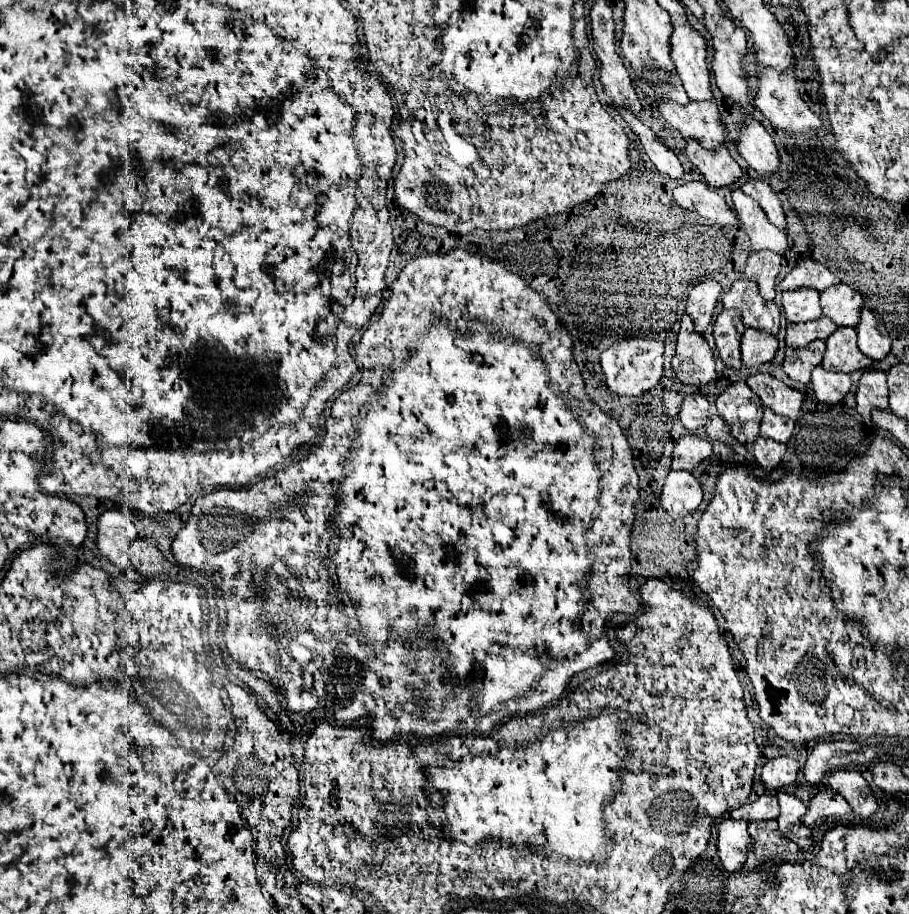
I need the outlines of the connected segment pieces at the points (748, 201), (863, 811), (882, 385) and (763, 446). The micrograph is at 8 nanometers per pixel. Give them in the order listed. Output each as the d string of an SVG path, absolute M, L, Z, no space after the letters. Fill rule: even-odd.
M740 189L732 191L732 201L735 204L737 218L751 240L753 250L773 250L777 254L785 254L787 250L787 234L773 226L761 206L749 196L745 196Z
M837 770L829 776L829 788L839 792L855 814L871 816L877 812L877 798L857 770Z
M881 370L863 372L857 388L857 412L869 420L873 410L887 408L887 376Z
M759 436L755 442L747 444L747 450L755 456L757 464L759 464L765 472L771 472L771 470L773 470L773 468L777 468L777 466L779 466L779 462L783 460L785 444Z

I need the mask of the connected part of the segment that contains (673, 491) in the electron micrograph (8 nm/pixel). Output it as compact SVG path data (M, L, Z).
M671 472L661 492L661 504L673 518L697 510L703 500L703 490L691 472Z

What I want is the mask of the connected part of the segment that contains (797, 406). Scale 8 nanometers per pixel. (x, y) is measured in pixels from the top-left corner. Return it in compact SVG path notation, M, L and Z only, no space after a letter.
M763 372L749 376L747 384L755 394L759 394L761 404L771 408L775 414L791 418L791 420L799 418L799 410L801 410L801 402L803 402L801 392L789 388L781 380L771 378L769 374L763 374Z

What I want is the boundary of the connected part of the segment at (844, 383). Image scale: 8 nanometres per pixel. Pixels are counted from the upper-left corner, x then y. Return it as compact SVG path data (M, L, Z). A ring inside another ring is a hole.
M817 366L811 374L811 386L813 386L813 392L817 398L829 398L829 400L821 400L821 402L837 404L851 390L851 378L849 378L849 374L829 372L823 366Z

